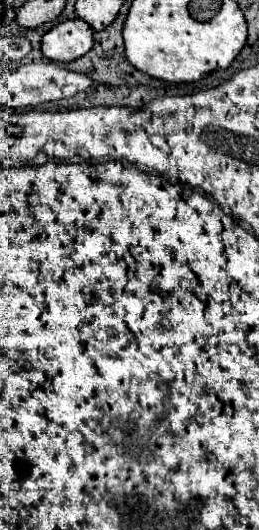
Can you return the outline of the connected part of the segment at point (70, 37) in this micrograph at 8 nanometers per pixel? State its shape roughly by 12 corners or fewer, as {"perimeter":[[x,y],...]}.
{"perimeter":[[83,20],[53,26],[41,52],[71,62],[93,46],[93,30]]}

